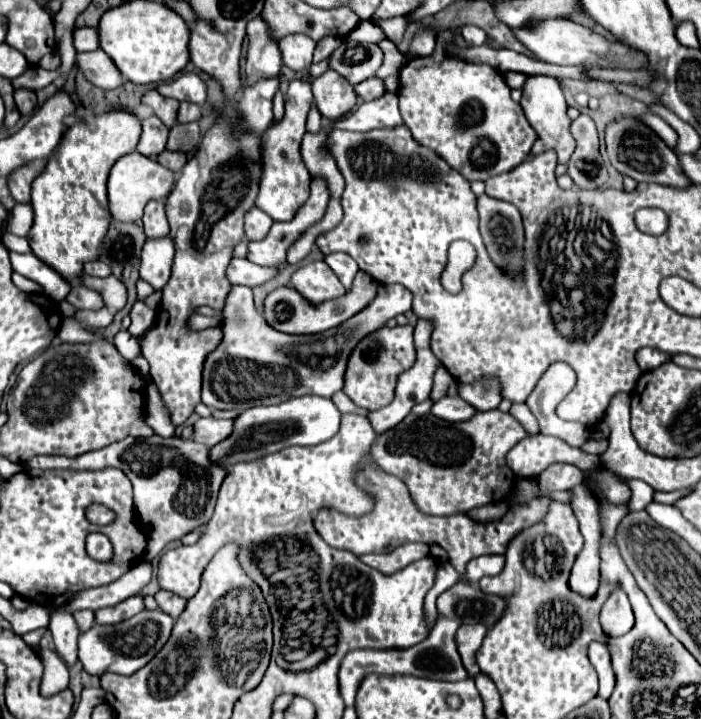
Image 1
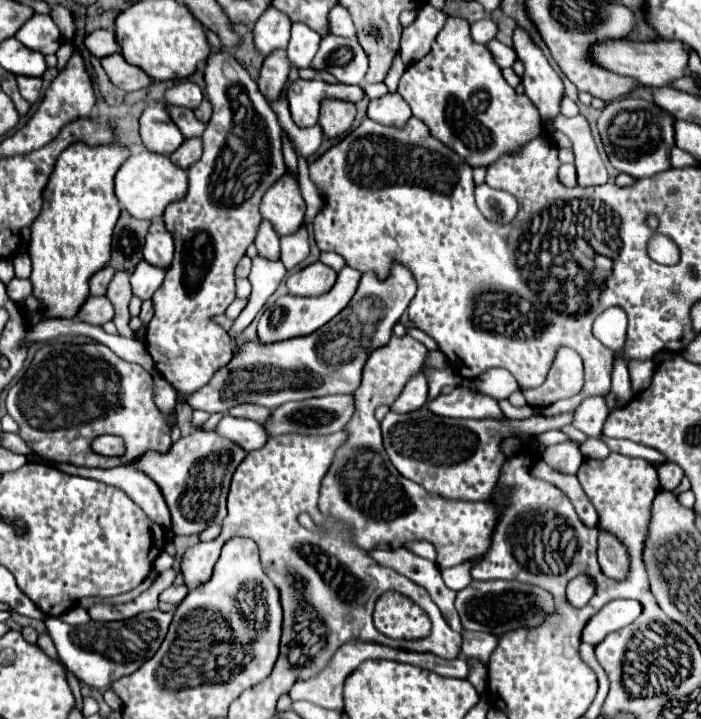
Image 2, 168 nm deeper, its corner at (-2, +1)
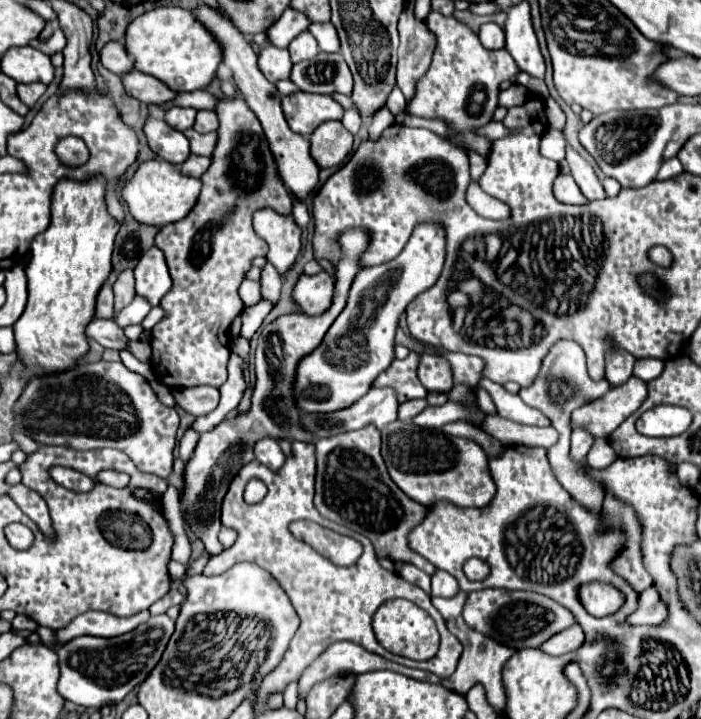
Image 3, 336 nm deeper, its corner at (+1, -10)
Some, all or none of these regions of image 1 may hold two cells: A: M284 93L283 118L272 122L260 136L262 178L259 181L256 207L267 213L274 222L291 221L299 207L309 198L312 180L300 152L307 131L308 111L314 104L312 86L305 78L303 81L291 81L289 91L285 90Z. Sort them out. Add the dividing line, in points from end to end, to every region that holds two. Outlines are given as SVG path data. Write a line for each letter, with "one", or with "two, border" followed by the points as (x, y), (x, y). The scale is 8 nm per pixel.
A: one

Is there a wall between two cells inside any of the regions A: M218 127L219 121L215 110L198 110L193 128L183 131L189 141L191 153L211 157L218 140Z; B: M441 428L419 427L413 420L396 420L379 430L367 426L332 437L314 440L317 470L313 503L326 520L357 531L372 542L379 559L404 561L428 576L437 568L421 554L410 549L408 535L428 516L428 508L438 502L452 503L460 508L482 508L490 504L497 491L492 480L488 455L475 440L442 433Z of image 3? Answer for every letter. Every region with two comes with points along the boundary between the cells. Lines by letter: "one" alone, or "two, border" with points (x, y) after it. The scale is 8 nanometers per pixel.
A: two, border (193, 127), (199, 132), (216, 132)
B: two, border (381, 430), (380, 454), (387, 473), (406, 494), (416, 501), (422, 502), (427, 508)

